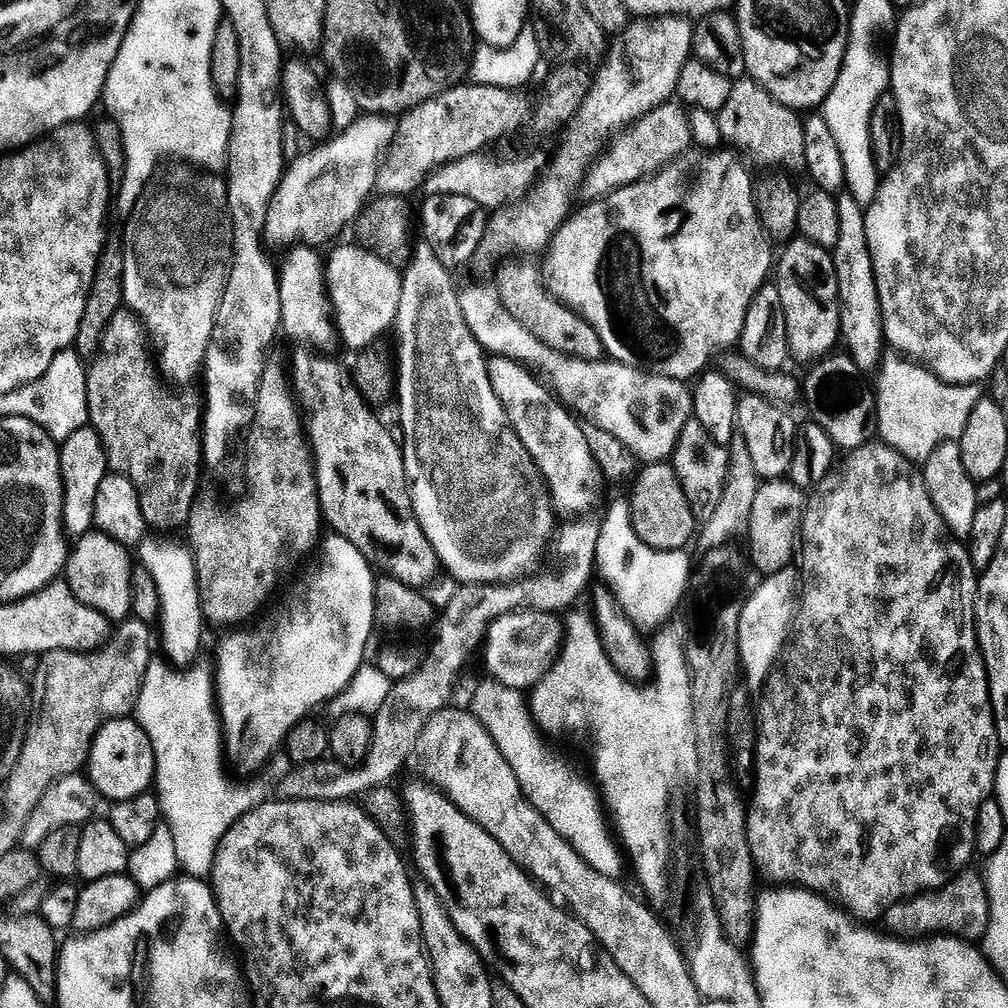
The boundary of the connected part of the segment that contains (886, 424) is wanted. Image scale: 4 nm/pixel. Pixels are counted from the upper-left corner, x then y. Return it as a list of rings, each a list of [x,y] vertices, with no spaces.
[[[906,358],[890,360],[883,363],[884,383],[878,388],[876,430],[881,441],[892,447],[906,460],[918,464],[925,463],[935,451],[936,447],[946,441],[959,441],[973,409],[982,399],[977,385],[948,384],[937,379],[923,365],[919,365]]]

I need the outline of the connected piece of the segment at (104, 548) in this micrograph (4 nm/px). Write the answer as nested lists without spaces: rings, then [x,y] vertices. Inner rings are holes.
[[[91,530],[75,541],[74,547],[68,553],[66,565],[66,581],[74,594],[88,607],[100,611],[111,622],[123,622],[133,615],[134,605],[132,602],[132,576],[134,565],[128,557],[129,549],[119,544],[114,538],[110,538],[99,530]]]

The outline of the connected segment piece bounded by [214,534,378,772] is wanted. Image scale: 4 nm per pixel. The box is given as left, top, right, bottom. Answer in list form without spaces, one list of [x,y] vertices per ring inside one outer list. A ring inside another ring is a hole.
[[[329,534],[324,540],[324,545],[320,548],[320,565],[316,568],[316,573],[308,580],[308,585],[300,592],[300,604],[296,604],[273,628],[256,628],[253,632],[244,632],[248,630],[236,630],[228,636],[220,644],[220,653],[216,656],[216,664],[214,663],[214,684],[218,689],[218,716],[222,724],[222,736],[226,741],[226,754],[232,758],[244,772],[252,772],[256,768],[260,768],[272,755],[276,752],[276,747],[283,745],[287,741],[288,734],[297,723],[302,720],[309,719],[313,715],[315,708],[327,705],[328,702],[334,699],[348,684],[351,683],[355,674],[361,667],[366,664],[364,651],[368,648],[368,639],[372,636],[372,628],[376,624],[375,616],[375,598],[377,577],[372,577],[374,573],[373,565],[370,564],[354,546],[353,542],[347,541],[346,538],[337,534]]]

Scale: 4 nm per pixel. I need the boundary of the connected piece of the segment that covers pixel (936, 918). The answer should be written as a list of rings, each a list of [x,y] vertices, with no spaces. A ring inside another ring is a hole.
[[[961,871],[955,878],[949,879],[943,888],[892,904],[884,910],[882,923],[892,931],[889,933],[900,938],[931,938],[937,934],[951,934],[969,942],[979,941],[988,927],[988,894],[985,881],[973,872]]]

